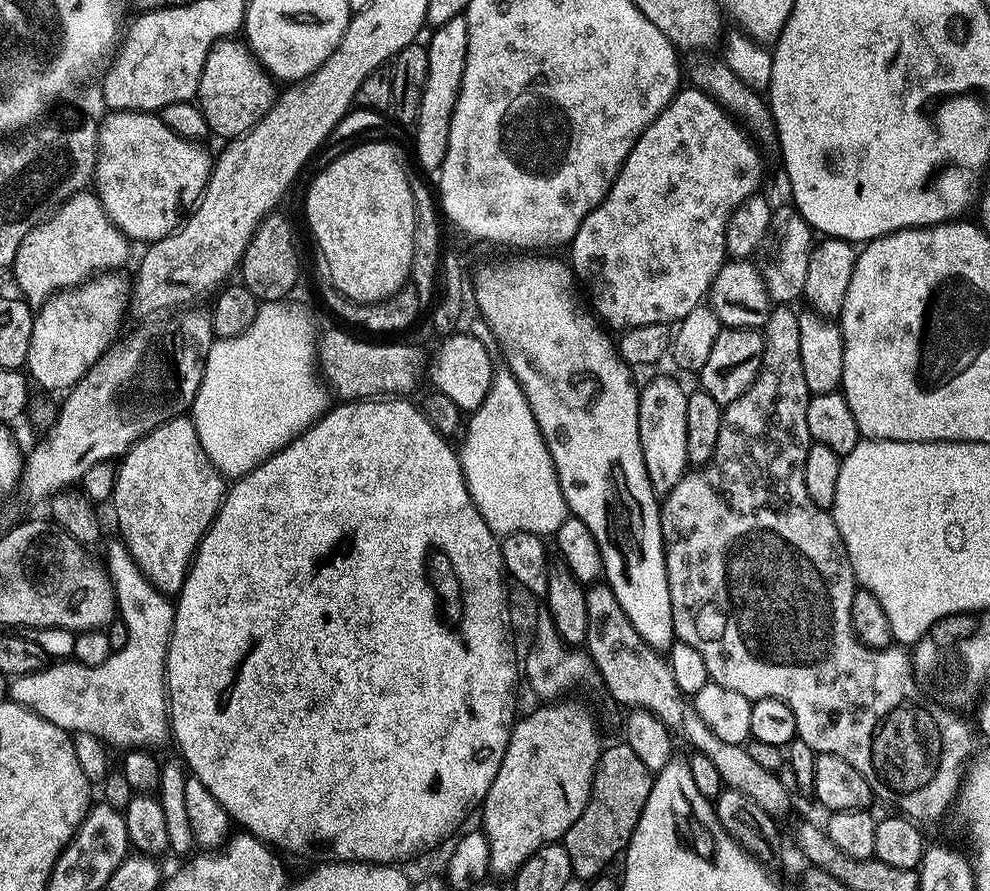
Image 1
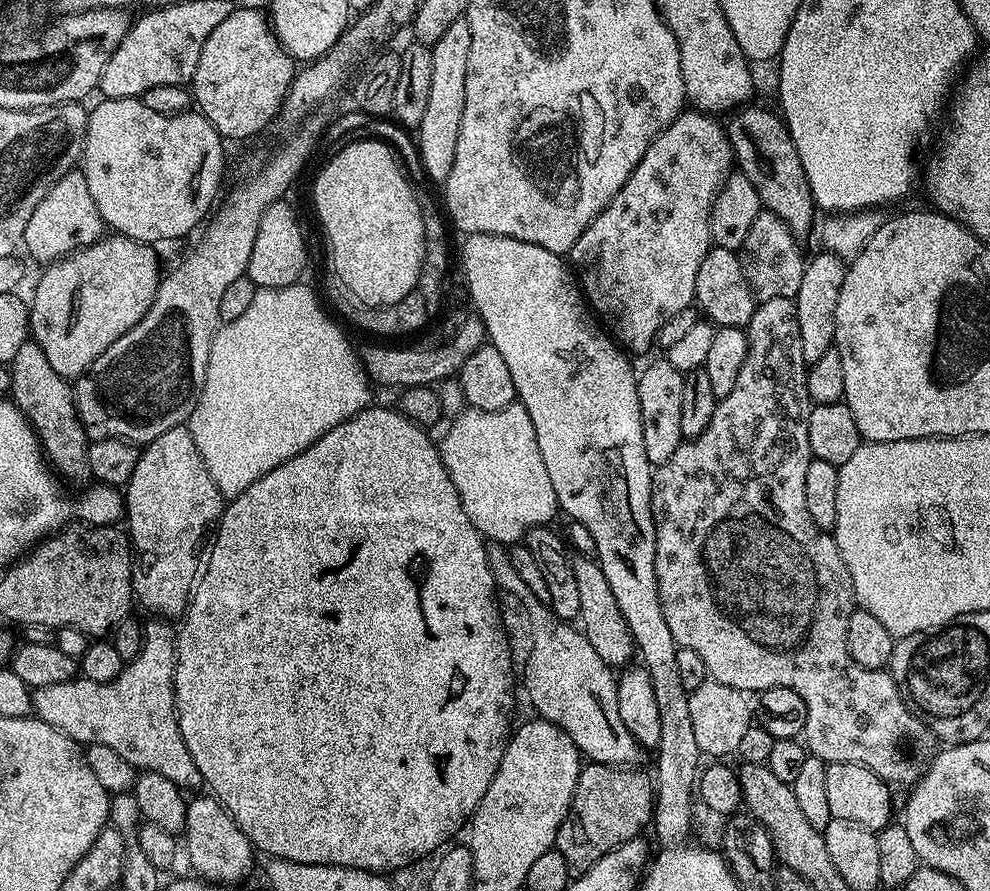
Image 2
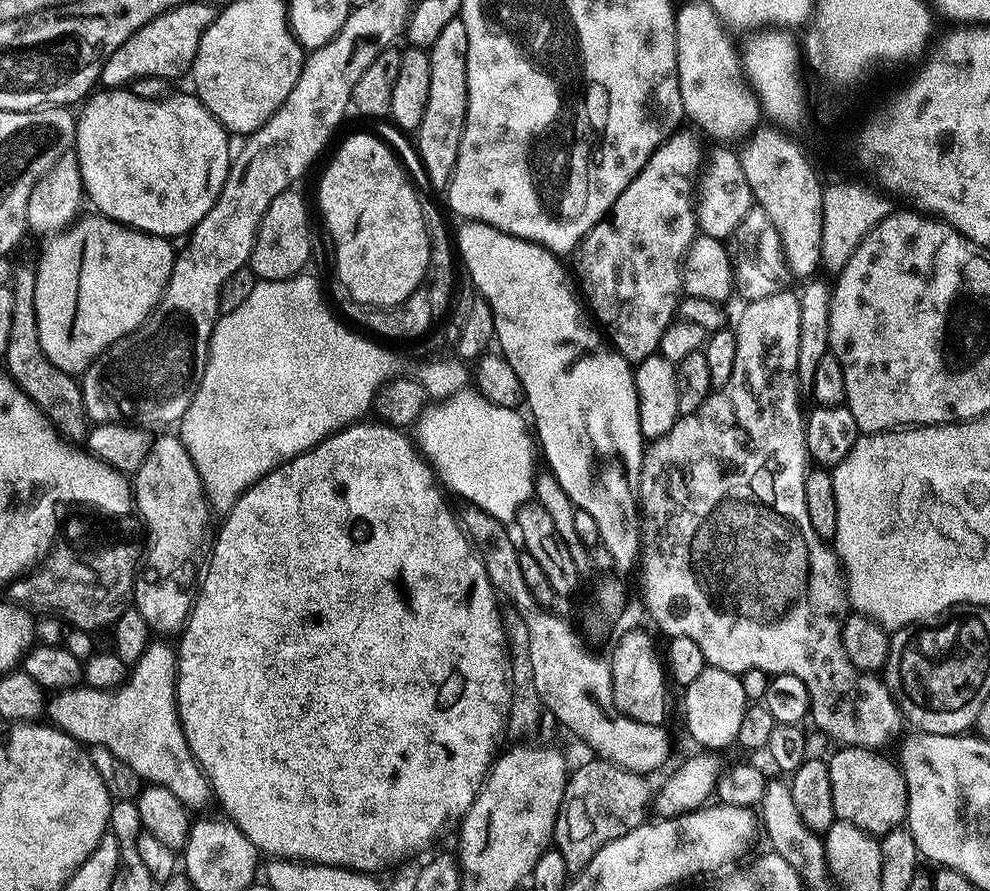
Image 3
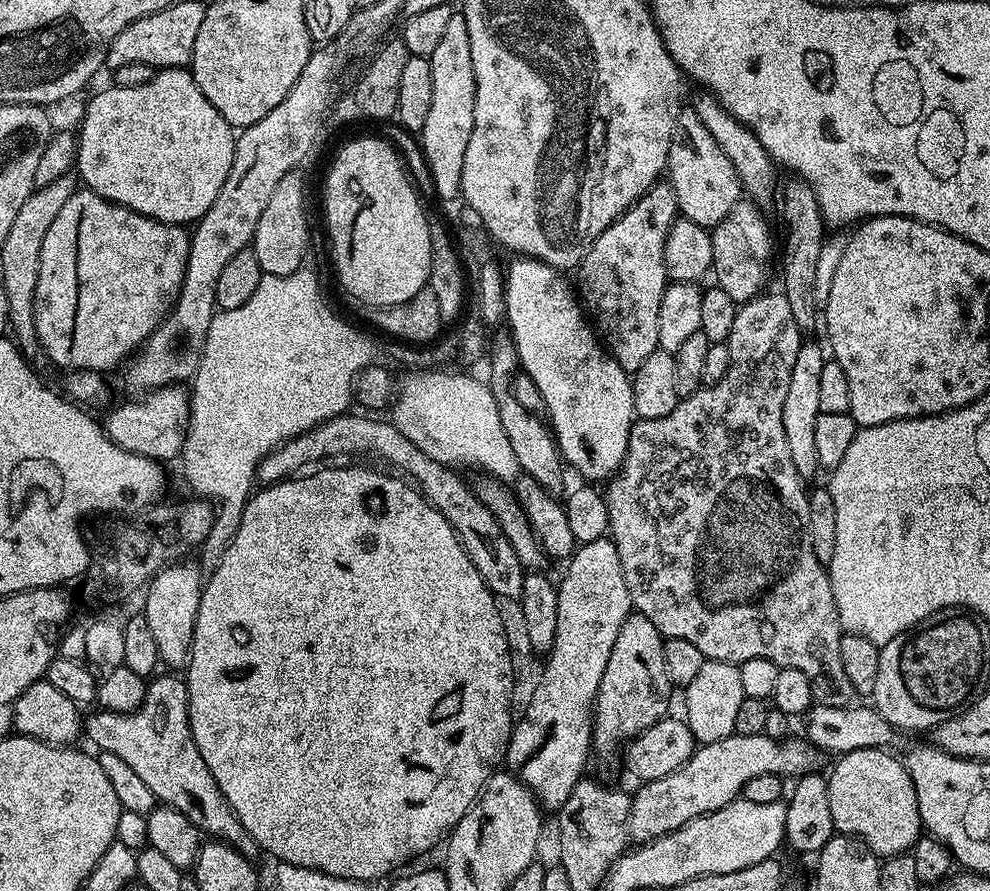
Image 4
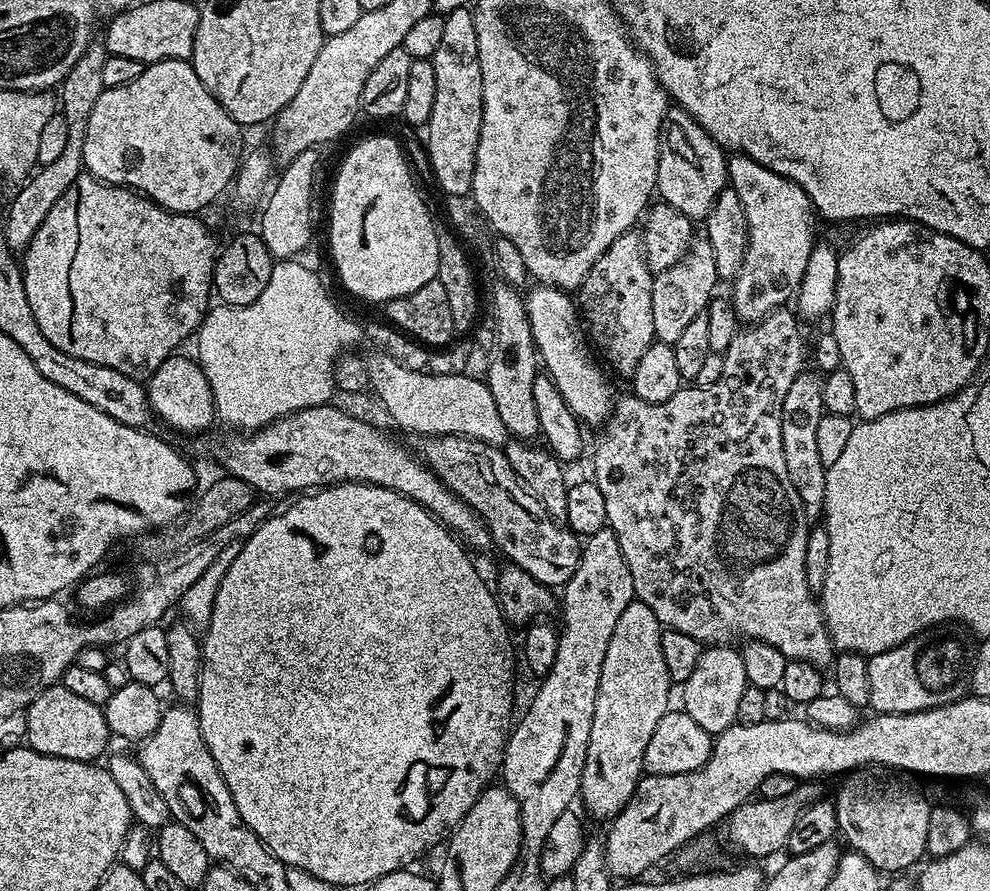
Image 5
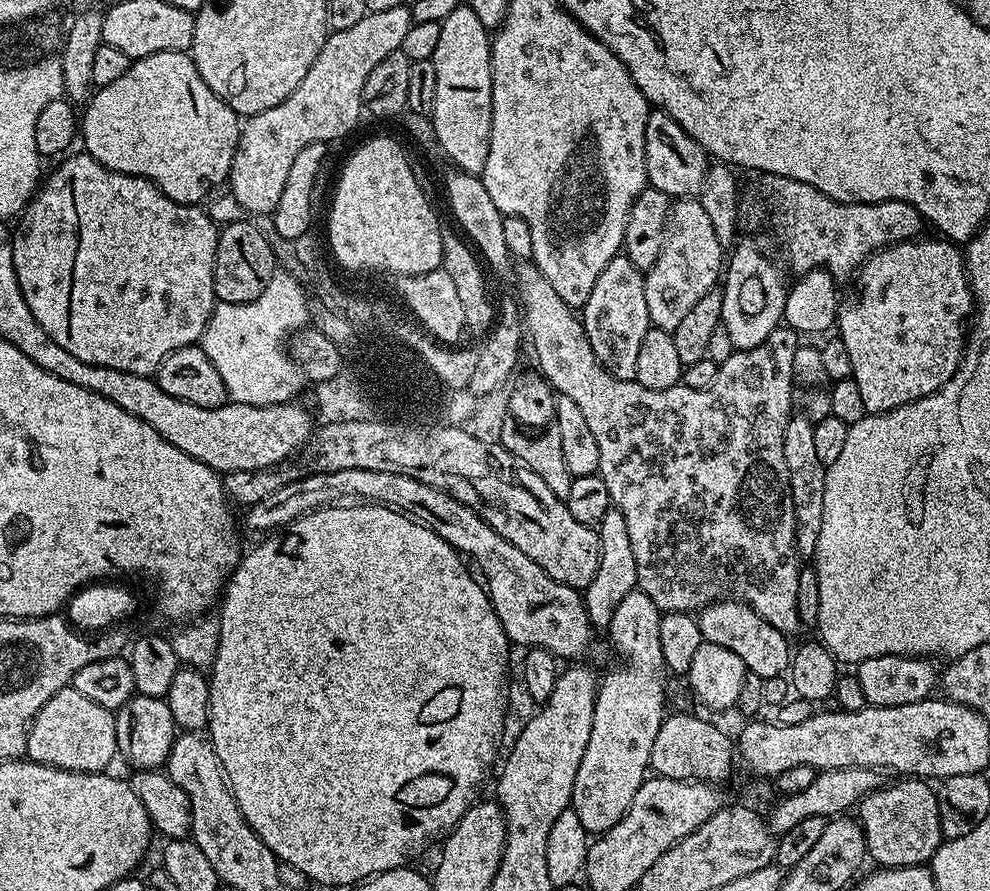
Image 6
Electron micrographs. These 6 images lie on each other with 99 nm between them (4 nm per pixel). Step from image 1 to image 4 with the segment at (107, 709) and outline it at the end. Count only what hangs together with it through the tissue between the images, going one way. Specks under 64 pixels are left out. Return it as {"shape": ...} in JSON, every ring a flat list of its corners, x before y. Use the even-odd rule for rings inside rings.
{"shape":[[157,675,148,684,144,705,135,712,96,710,89,720,87,717,83,721,83,731,100,752,122,758,122,762,150,786,161,805,186,814,205,837,230,844,243,856,255,857,258,852,255,838,245,830,226,802,218,782,214,782,214,774,210,774,206,762,202,762,202,754,198,754,198,746,194,746,188,717,188,685,181,677,180,680,176,677,179,675,164,675,168,676]]}

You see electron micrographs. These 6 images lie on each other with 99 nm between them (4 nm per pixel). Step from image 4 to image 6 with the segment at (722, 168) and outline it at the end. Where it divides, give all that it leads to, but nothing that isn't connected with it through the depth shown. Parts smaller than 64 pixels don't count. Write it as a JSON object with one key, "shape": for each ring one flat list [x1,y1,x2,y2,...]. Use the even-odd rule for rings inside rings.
{"shape":[[652,110,646,122,646,174,651,187,662,190,669,198,692,198,699,193,710,165,710,157,674,118]]}

